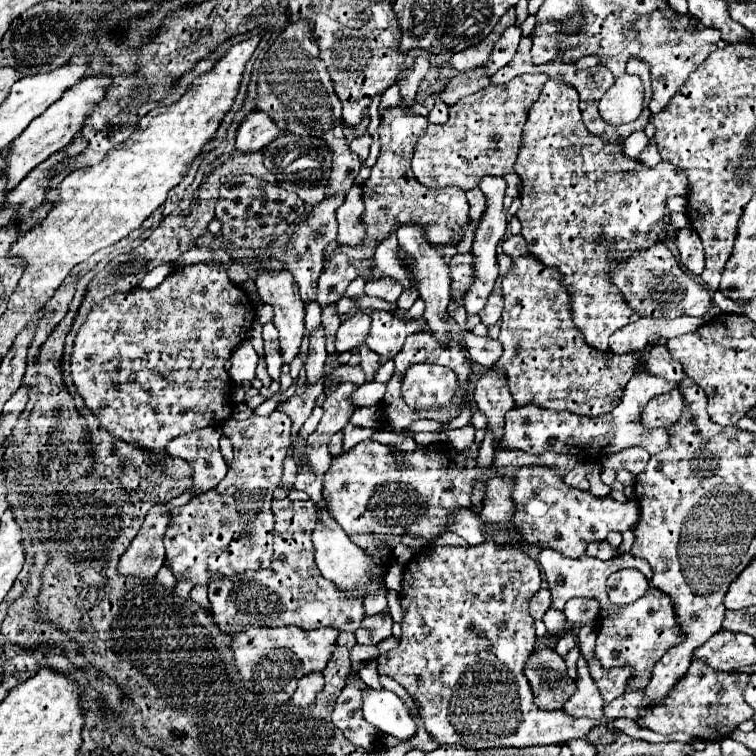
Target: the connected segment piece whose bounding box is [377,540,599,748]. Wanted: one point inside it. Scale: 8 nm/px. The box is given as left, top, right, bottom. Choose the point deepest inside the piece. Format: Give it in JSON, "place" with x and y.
{"place":[466,609]}

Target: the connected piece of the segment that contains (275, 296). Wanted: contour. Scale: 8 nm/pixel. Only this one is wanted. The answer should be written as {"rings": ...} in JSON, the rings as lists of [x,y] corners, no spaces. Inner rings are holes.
{"rings":[[[263,270],[257,278],[257,290],[259,290],[259,298],[265,304],[271,304],[275,310],[275,318],[273,324],[279,330],[279,340],[281,340],[281,354],[283,354],[283,362],[291,364],[291,360],[299,354],[301,348],[301,340],[305,336],[305,306],[299,300],[299,290],[297,290],[297,282],[293,280],[293,276],[289,274],[289,270]]]}

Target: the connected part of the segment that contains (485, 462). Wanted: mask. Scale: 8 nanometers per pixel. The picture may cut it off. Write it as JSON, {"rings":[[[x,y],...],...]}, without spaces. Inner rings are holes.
{"rings":[[[487,429],[485,438],[481,443],[481,448],[479,449],[477,468],[481,468],[481,470],[487,470],[487,468],[490,467],[494,454],[494,448],[493,448],[494,440],[495,435],[490,429]]]}

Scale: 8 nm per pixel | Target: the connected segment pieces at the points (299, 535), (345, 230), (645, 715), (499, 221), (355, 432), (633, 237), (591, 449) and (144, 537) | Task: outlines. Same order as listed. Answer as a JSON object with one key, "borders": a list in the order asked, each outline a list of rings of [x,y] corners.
{"borders":[[[[289,498],[273,500],[271,510],[275,516],[275,556],[269,568],[265,570],[247,570],[245,574],[235,574],[233,578],[211,578],[209,580],[209,602],[211,614],[217,624],[231,628],[231,626],[299,626],[303,630],[315,630],[321,626],[339,628],[345,632],[355,632],[363,620],[363,596],[355,596],[349,590],[337,590],[333,582],[325,580],[315,562],[313,562],[313,544],[311,532],[317,522],[317,510],[313,500],[293,502]]],[[[355,186],[347,192],[345,204],[337,210],[339,222],[339,236],[337,240],[345,246],[359,246],[365,238],[363,228],[363,202],[361,202],[361,188]]],[[[693,660],[685,678],[673,686],[669,698],[661,702],[661,706],[653,706],[653,710],[641,710],[641,694],[643,690],[625,692],[613,702],[603,706],[603,722],[609,724],[617,718],[635,720],[641,728],[649,728],[653,732],[671,734],[671,732],[687,732],[699,740],[723,740],[727,738],[741,722],[749,720],[755,710],[743,700],[743,688],[747,684],[747,676],[743,672],[719,672],[707,666],[701,660]]],[[[485,176],[481,182],[479,182],[479,188],[481,192],[485,194],[485,200],[487,200],[487,208],[481,216],[481,222],[477,224],[477,230],[475,230],[475,240],[473,240],[473,286],[469,290],[469,294],[465,294],[463,298],[463,306],[467,310],[467,314],[479,314],[487,302],[487,296],[491,294],[493,290],[493,284],[497,280],[497,260],[495,260],[495,248],[497,244],[503,240],[505,232],[507,232],[507,222],[509,222],[509,216],[507,212],[503,210],[503,198],[505,198],[505,188],[507,188],[507,182],[503,178],[497,178],[497,176]]],[[[347,424],[347,428],[343,430],[345,434],[345,442],[343,442],[343,452],[351,450],[355,444],[359,444],[361,440],[367,440],[375,434],[373,428],[353,428],[351,424]]],[[[549,80],[539,96],[539,100],[531,106],[529,110],[529,118],[523,126],[523,142],[521,142],[521,150],[519,150],[519,156],[517,156],[517,162],[515,162],[515,172],[519,174],[521,182],[523,182],[523,190],[521,190],[521,210],[517,214],[517,218],[521,220],[521,226],[523,226],[523,238],[527,240],[527,246],[529,246],[529,254],[535,256],[537,260],[541,260],[545,266],[551,266],[551,268],[557,268],[561,270],[561,276],[565,280],[565,288],[569,292],[569,298],[571,298],[571,306],[573,306],[573,322],[575,326],[581,330],[585,342],[589,346],[593,346],[595,350],[609,350],[609,336],[617,330],[617,328],[623,328],[627,326],[629,322],[629,316],[633,314],[633,310],[629,308],[629,304],[623,300],[623,296],[617,292],[615,286],[611,286],[609,282],[609,272],[613,270],[613,266],[617,266],[621,260],[625,260],[629,254],[633,254],[635,250],[639,248],[649,248],[653,242],[659,242],[663,240],[661,234],[665,234],[667,230],[667,208],[665,208],[665,198],[671,196],[671,194],[677,194],[677,196],[687,196],[687,176],[683,170],[675,168],[673,164],[669,162],[659,162],[655,168],[647,168],[643,166],[643,162],[639,160],[631,160],[623,154],[623,144],[609,144],[609,142],[603,142],[601,138],[589,134],[589,130],[585,130],[583,126],[583,120],[581,120],[581,112],[579,112],[579,94],[575,88],[571,86],[565,86],[563,82],[555,82],[555,80]]],[[[643,370],[635,372],[635,376],[629,380],[625,388],[625,396],[621,398],[619,406],[609,412],[601,414],[597,418],[587,418],[587,416],[577,416],[573,412],[555,412],[547,408],[539,408],[535,404],[519,406],[509,410],[505,414],[505,426],[503,426],[503,436],[501,436],[501,448],[503,450],[523,450],[527,454],[543,454],[543,452],[559,452],[559,454],[573,454],[579,460],[597,460],[599,456],[609,456],[615,452],[621,452],[631,446],[641,446],[649,454],[657,454],[667,448],[669,436],[665,428],[643,428],[639,422],[641,410],[645,404],[655,398],[657,394],[665,394],[669,390],[677,388],[677,382],[669,382],[659,376],[651,376]]],[[[165,504],[153,506],[145,522],[139,530],[139,534],[133,538],[131,546],[123,554],[119,562],[119,572],[125,576],[137,576],[137,578],[153,578],[161,564],[165,562],[165,546],[163,536],[169,524],[169,510]]]]}

